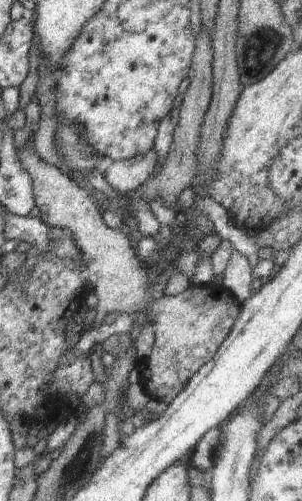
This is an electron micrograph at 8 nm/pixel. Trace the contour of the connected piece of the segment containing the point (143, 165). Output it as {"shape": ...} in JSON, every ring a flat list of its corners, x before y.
{"shape":[[152,147,139,156,111,161,109,166,103,169,103,176,116,193,124,196,137,190,154,174,156,165,158,165,158,154]]}

